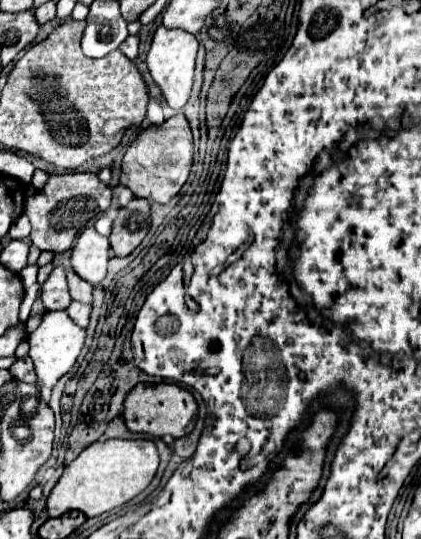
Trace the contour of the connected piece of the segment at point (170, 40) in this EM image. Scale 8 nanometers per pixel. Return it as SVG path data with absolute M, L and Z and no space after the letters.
M159 27L153 35L151 49L147 53L147 67L153 77L153 81L159 85L165 101L173 109L181 109L191 93L193 85L193 69L195 69L195 55L197 55L197 39L195 35L183 31L183 29L165 29Z

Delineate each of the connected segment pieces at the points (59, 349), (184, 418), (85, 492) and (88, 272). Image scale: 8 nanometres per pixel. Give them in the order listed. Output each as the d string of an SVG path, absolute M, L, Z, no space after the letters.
M49 311L45 313L41 325L29 333L29 357L33 359L35 371L37 371L37 385L43 393L51 393L51 389L57 385L57 381L75 365L75 359L79 357L79 351L85 341L85 329L77 327L65 311Z
M157 383L157 385L135 385L123 403L121 417L125 419L125 425L133 433L147 433L155 437L171 435L171 437L183 437L193 431L193 417L197 413L197 403L193 395L175 385L175 383Z
M105 439L95 441L71 461L53 491L47 497L49 517L61 517L67 511L81 511L85 517L95 517L111 511L135 495L139 495L155 477L159 455L149 439Z
M87 227L79 233L75 247L71 249L71 269L91 285L97 285L105 279L109 261L109 241L99 235L93 227Z

